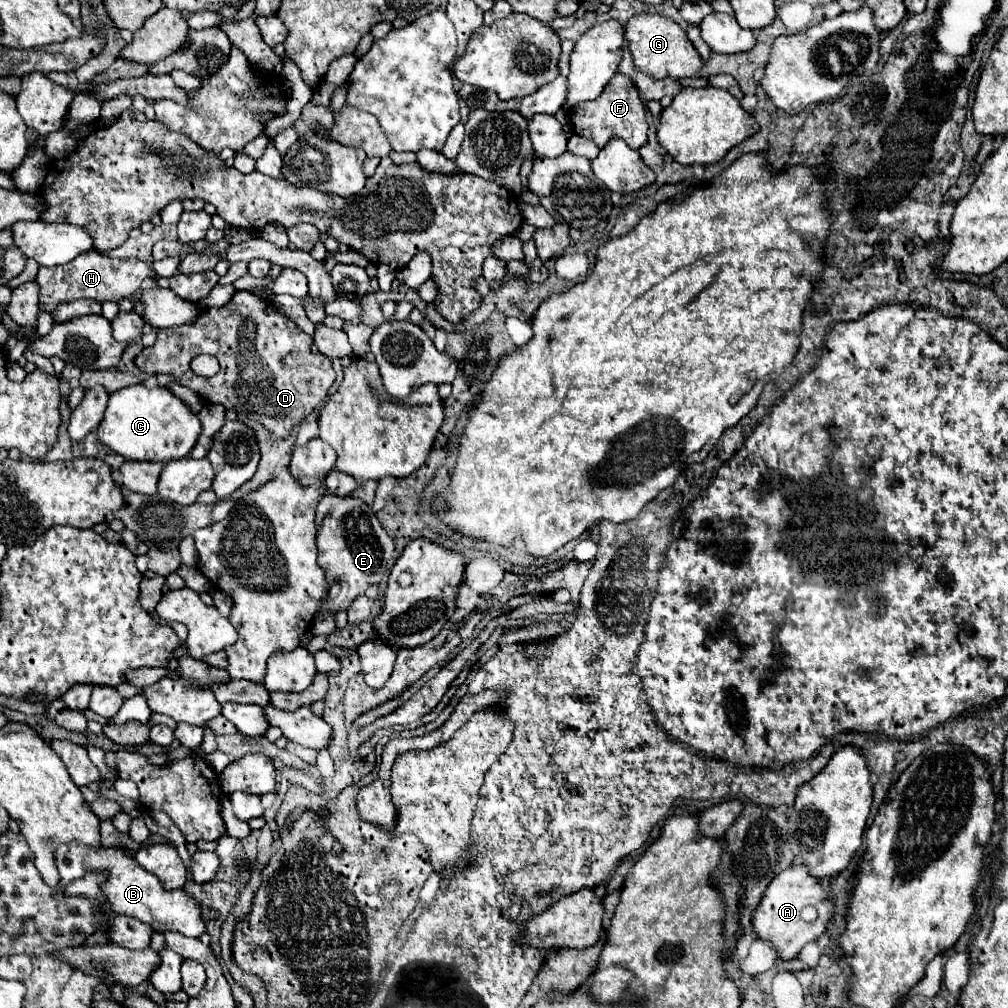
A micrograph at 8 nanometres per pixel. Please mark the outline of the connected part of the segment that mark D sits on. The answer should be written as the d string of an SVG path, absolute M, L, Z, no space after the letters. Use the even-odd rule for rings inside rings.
M236 291L224 307L204 309L192 323L158 329L156 343L152 347L142 349L142 353L136 357L136 367L150 375L154 373L172 375L178 385L184 385L194 393L198 393L202 401L218 403L224 409L234 409L240 421L258 423L278 439L286 439L292 433L292 429L302 423L306 415L310 415L314 409L322 405L328 387L336 379L330 359L324 355L312 355L310 345L312 337L306 335L292 319L280 313L270 299L262 299L248 291ZM200 353L210 353L220 363L220 371L210 379L196 377L190 371L192 357Z

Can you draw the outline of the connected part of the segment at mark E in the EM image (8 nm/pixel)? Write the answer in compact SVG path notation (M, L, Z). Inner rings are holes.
M326 493L316 507L316 545L318 565L326 573L328 593L310 627L312 635L330 635L336 631L334 615L346 611L350 603L364 595L370 585L378 585L394 557L394 539L384 531L370 505L354 497L336 497Z

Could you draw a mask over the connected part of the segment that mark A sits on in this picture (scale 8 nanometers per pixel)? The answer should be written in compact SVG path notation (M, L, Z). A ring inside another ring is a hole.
M792 865L776 875L776 879L772 879L758 909L752 915L752 923L756 935L770 941L782 959L792 959L808 941L816 941L826 931L832 915L834 899L828 899L828 893L824 893L820 879L808 875L808 867Z

